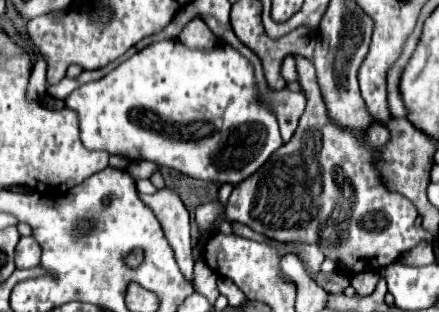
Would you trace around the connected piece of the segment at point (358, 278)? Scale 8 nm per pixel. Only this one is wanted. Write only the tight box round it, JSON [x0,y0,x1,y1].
[350,272,380,296]

